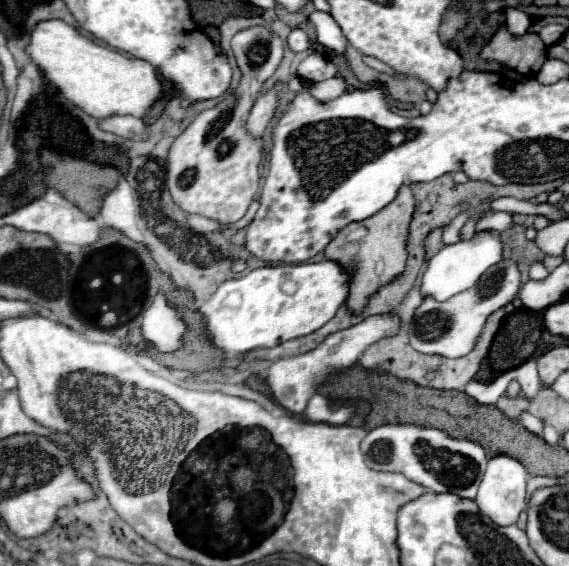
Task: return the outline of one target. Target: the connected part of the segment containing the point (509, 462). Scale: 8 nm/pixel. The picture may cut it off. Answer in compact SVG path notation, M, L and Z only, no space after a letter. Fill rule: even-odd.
M494 457L488 463L488 469L484 473L484 479L478 487L478 495L476 495L476 503L480 507L480 511L490 517L496 525L514 525L520 517L520 513L526 509L526 481L528 481L528 473L524 469L524 465L518 459L512 457Z

